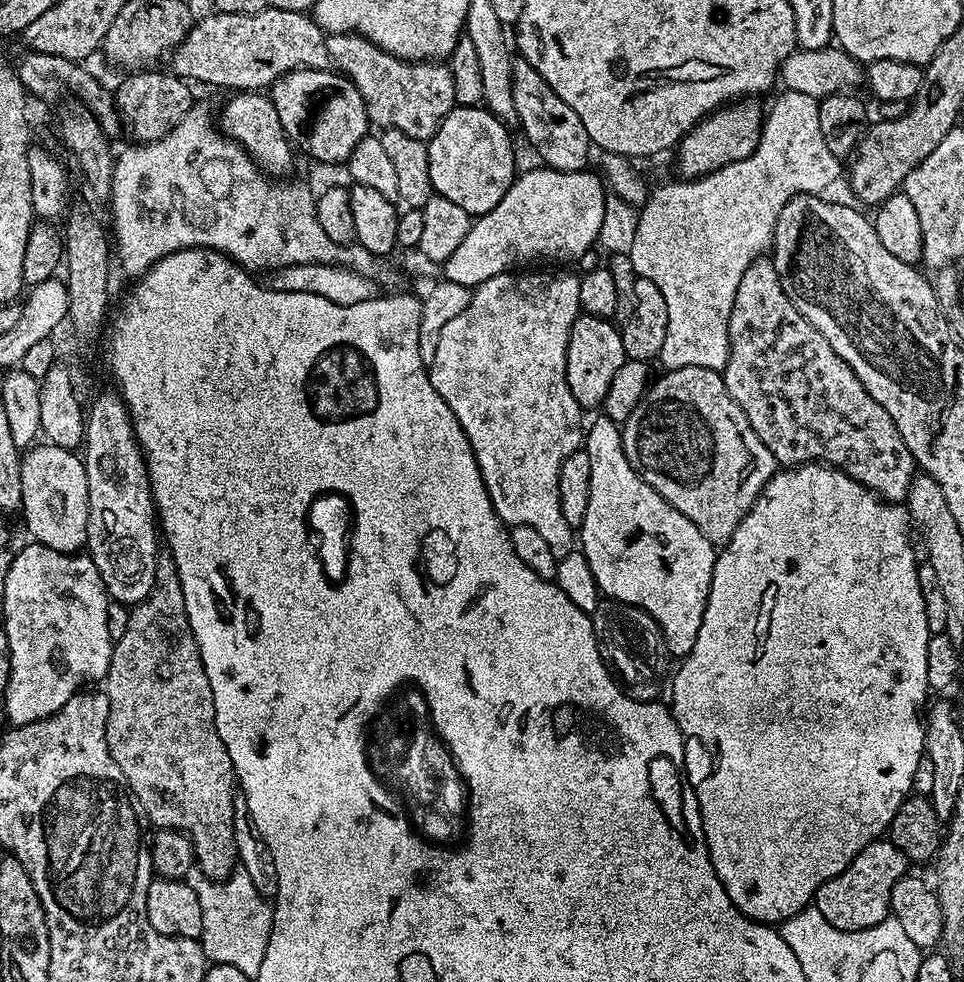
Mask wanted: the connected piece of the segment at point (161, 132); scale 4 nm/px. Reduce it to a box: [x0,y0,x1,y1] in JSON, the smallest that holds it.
[114,70,194,145]

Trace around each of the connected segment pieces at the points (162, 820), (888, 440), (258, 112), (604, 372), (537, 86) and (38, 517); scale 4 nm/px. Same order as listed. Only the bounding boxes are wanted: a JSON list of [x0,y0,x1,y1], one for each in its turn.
[[106,555,238,880],[722,259,918,502],[218,92,293,178],[566,314,626,409],[512,59,590,172],[22,442,88,553]]

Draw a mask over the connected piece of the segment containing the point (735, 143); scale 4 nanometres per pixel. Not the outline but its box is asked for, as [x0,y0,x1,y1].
[679,98,765,178]

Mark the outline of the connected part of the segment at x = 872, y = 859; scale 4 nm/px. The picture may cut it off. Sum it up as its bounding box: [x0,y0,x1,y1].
[814,838,909,932]

